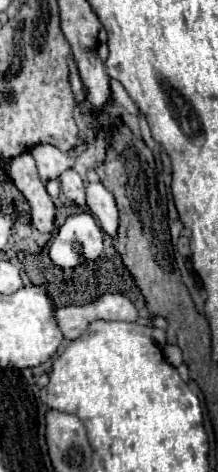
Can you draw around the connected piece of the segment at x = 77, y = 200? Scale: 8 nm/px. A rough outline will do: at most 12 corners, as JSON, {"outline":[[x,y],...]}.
{"outline":[[76,170],[60,176],[62,194],[76,206],[86,204],[84,182]]}

